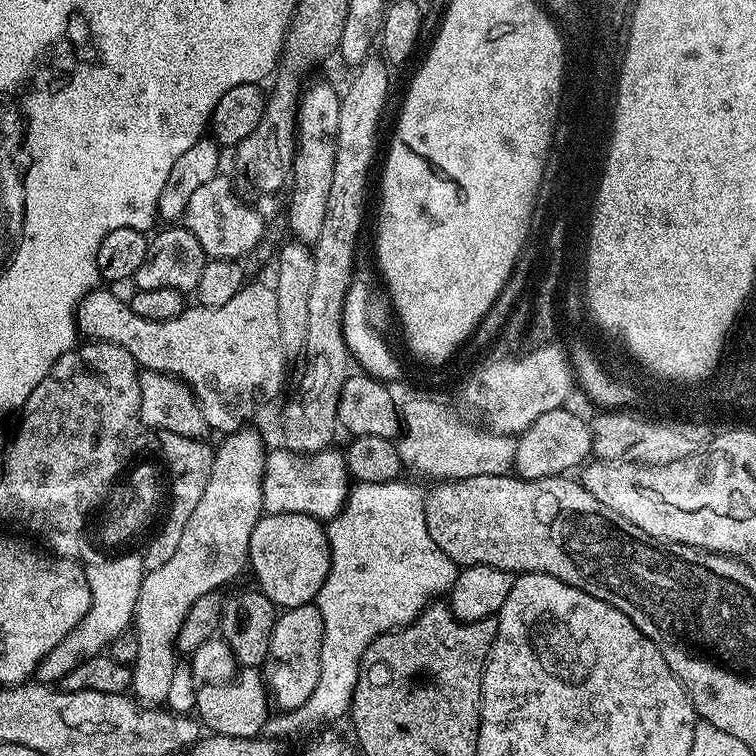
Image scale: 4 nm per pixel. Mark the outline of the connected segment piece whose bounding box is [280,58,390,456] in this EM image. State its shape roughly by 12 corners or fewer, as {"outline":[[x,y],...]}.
{"outline":[[369,58],[343,93],[338,154],[315,244],[283,447],[311,456],[338,433],[354,361],[343,307],[389,65]]}

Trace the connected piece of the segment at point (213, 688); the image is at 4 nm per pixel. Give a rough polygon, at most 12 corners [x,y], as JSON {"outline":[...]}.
{"outline":[[260,668],[196,689],[195,719],[213,736],[259,737],[268,720]]}

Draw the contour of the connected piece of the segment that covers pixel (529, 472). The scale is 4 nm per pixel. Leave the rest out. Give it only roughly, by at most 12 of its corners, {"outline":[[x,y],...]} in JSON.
{"outline":[[567,407],[516,441],[515,475],[562,476],[593,455],[589,421]]}

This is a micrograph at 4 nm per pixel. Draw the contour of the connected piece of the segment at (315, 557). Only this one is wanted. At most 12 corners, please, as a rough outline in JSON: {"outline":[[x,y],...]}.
{"outline":[[264,514],[247,567],[277,609],[311,604],[330,574],[325,525]]}

